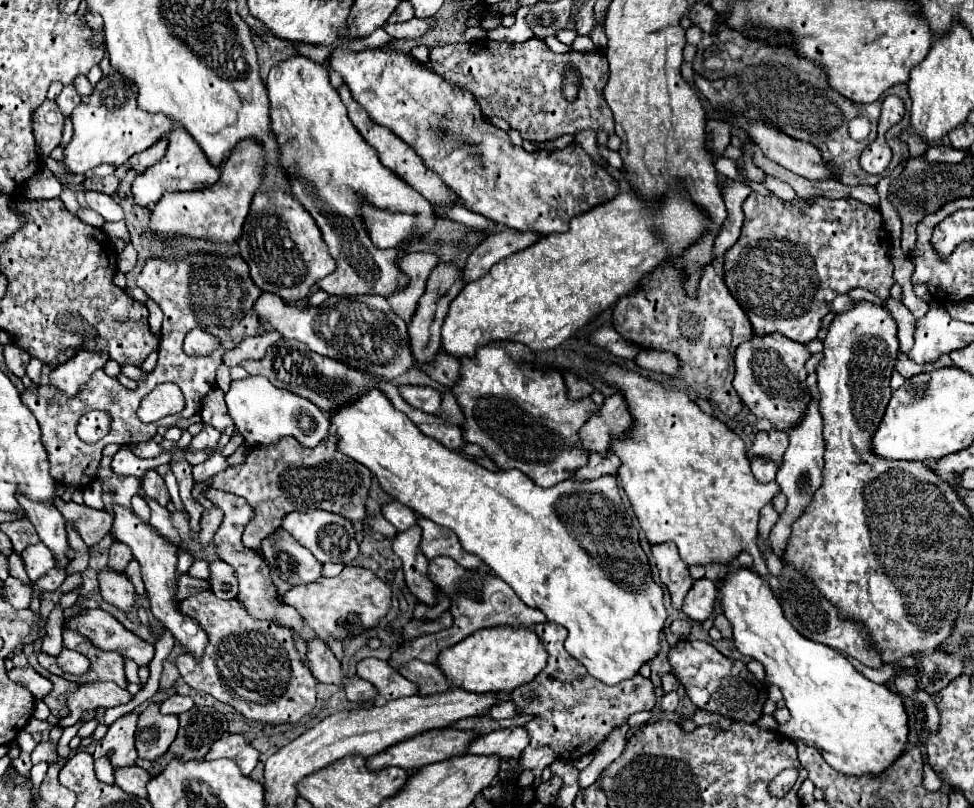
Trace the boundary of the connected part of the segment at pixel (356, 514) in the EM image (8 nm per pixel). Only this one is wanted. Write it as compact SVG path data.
M336 436L324 438L318 446L306 448L294 438L282 438L276 444L254 446L244 464L228 466L224 472L210 478L210 486L216 490L242 496L254 508L254 518L242 534L246 548L258 550L260 540L272 534L280 520L294 510L326 510L342 514L350 522L366 518L366 500L372 486L372 474L366 466L344 456L336 450Z

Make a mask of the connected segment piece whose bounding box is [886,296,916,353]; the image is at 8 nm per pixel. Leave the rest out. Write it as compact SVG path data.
M888 298L886 300L886 308L892 312L892 316L896 318L898 324L897 337L899 340L900 350L908 353L914 344L914 332L916 329L916 318L912 316L912 312L896 298Z

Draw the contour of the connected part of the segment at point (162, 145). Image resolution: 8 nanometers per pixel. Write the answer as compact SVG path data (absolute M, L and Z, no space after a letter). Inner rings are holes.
M160 138L154 146L150 146L150 150L144 150L142 154L134 154L134 158L130 158L130 166L136 170L136 172L142 172L150 166L154 166L166 152L166 146L168 146L168 138Z

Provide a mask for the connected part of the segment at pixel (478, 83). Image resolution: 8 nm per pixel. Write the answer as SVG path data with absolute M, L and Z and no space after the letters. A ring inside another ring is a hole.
M536 36L526 42L462 42L432 48L430 68L470 90L482 114L488 118L504 118L524 140L542 144L582 130L604 130L608 136L614 134L612 112L602 94L608 82L608 62L602 52L582 54L572 50L568 54L554 54L546 42ZM570 70L580 76L574 100L566 100L562 94L562 82Z

